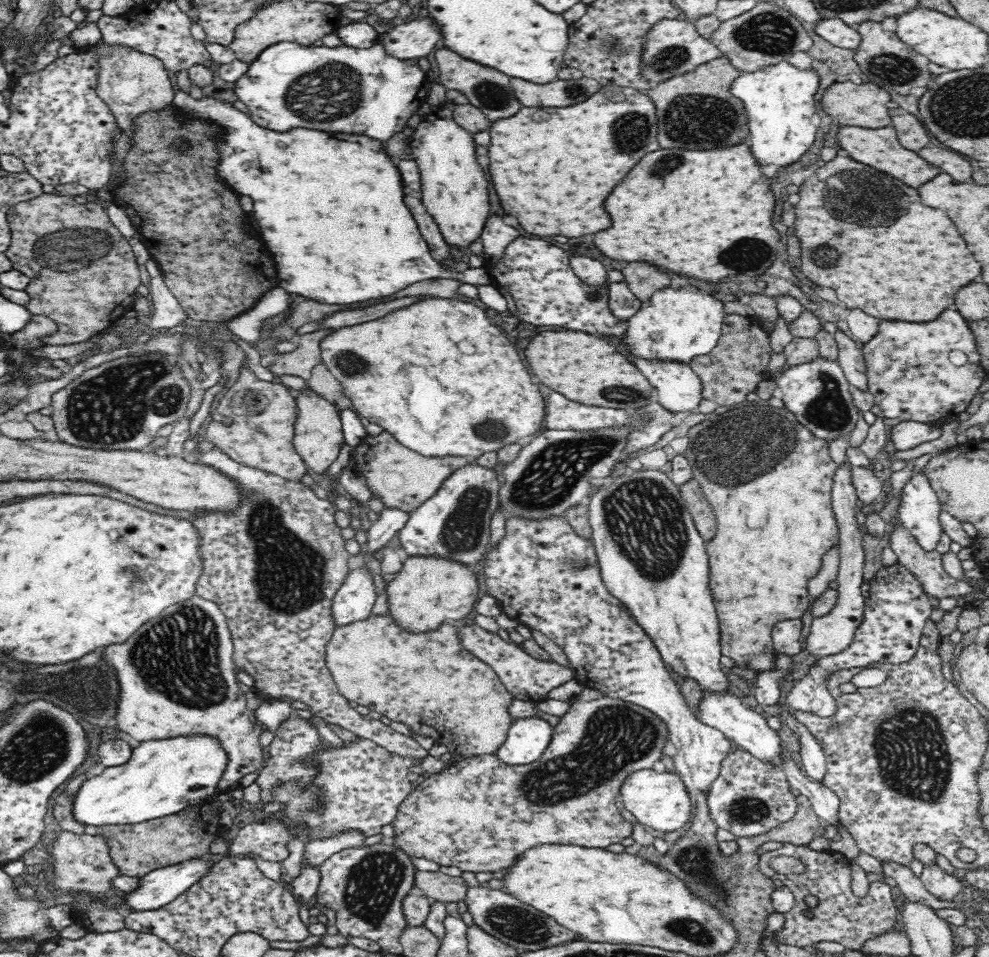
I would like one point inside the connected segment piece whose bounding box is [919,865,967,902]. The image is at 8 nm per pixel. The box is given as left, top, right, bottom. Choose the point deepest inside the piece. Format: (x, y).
(944, 886)

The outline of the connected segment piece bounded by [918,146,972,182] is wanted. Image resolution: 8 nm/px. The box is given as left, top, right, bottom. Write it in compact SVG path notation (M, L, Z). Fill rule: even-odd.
M932 146L932 148L922 148L918 152L924 160L928 160L930 164L938 166L942 172L950 174L952 178L956 178L958 182L966 182L972 174L972 168L970 164L964 160L964 156L952 152L952 150L946 150L946 148L938 148L938 146Z

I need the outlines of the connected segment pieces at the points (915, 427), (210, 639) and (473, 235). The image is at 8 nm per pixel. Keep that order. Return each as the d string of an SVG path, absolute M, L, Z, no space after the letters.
M912 420L901 421L891 430L890 439L896 450L910 450L922 442L930 442L942 436L942 428Z
M194 594L189 600L178 601L164 609L156 618L145 622L128 640L102 648L104 659L114 667L120 680L120 704L116 720L118 728L138 742L211 736L225 752L226 762L216 792L237 788L240 780L256 772L264 760L263 748L258 743L263 725L255 721L246 706L245 693L238 687L233 660L232 635L220 607Z
M423 118L410 137L412 158L416 160L422 180L422 202L440 228L444 242L454 250L468 250L480 239L490 216L488 180L474 158L470 132L454 123L453 118Z

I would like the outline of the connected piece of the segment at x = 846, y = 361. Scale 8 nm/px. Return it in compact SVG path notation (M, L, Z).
M838 329L834 336L839 349L837 362L844 371L849 387L862 392L869 391L862 347L852 337L848 337L847 334Z

